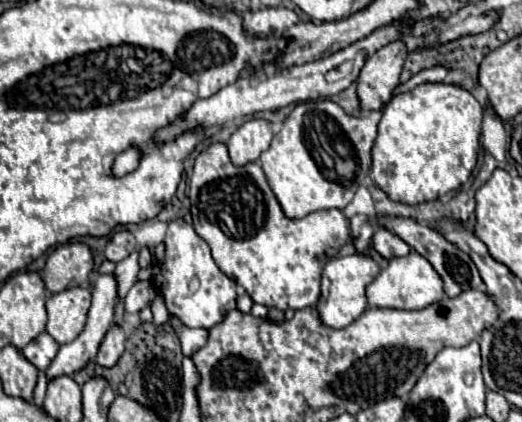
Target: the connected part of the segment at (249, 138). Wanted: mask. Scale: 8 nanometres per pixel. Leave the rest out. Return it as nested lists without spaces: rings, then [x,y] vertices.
[[[249,120],[243,126],[239,126],[231,140],[227,142],[229,158],[235,166],[245,166],[249,162],[259,160],[261,152],[269,148],[273,134],[267,120]]]

